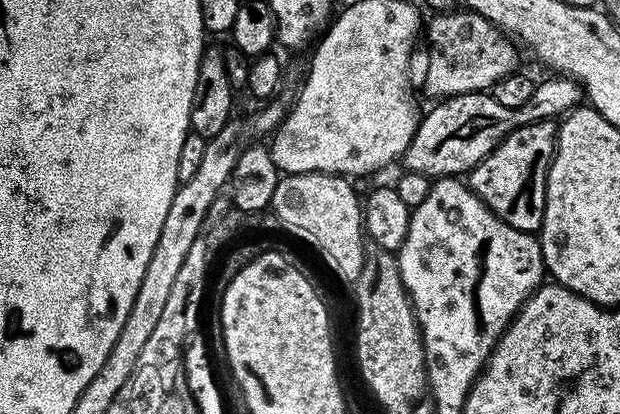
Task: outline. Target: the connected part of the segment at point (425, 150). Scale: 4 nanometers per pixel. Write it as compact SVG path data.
M559 74L545 77L536 84L534 94L530 94L527 102L517 108L494 102L488 92L458 94L433 103L436 105L421 115L414 138L410 138L410 146L406 146L402 157L403 171L429 178L463 177L478 167L520 125L563 118L581 107L582 89L577 80Z

